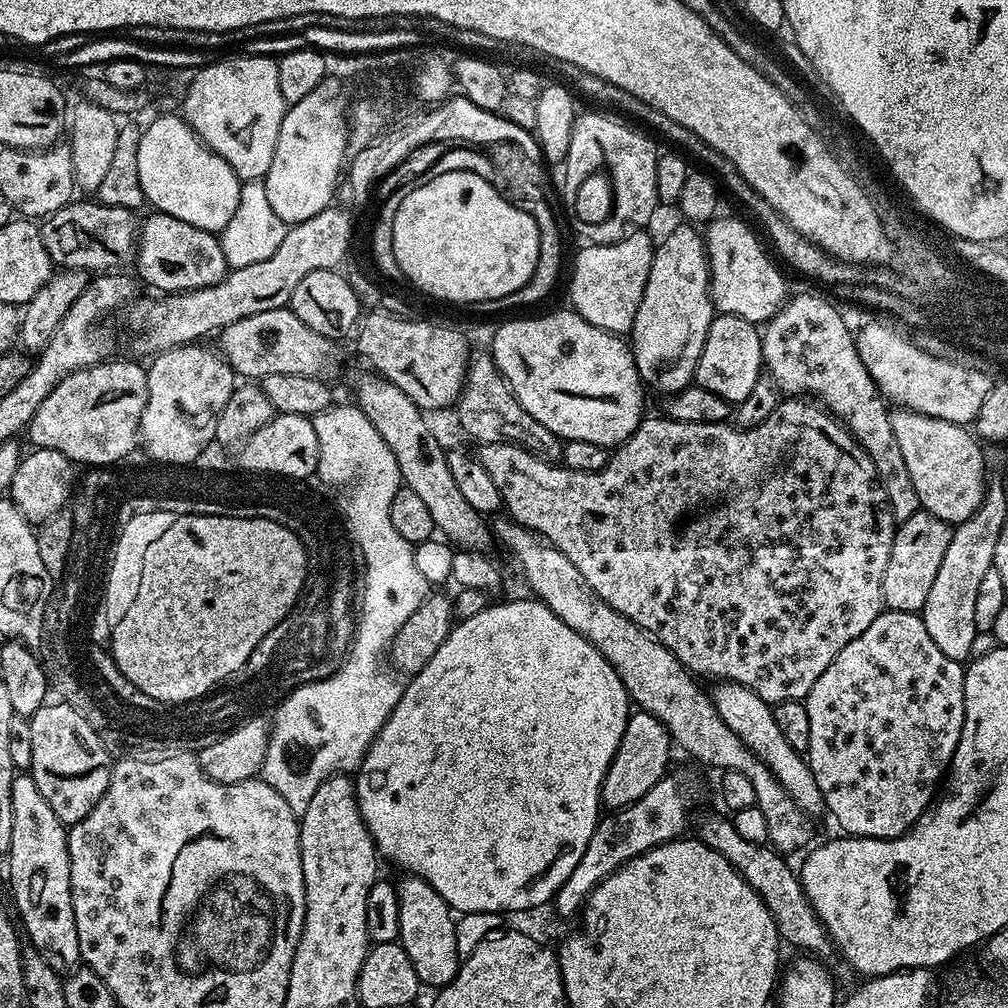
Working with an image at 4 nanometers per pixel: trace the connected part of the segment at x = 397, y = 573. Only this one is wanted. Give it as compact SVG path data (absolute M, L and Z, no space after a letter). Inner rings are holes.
M355 403L339 404L311 417L314 434L318 434L318 466L315 475L321 476L332 488L344 488L347 484L350 486L348 505L344 512L352 523L351 539L359 555L360 552L364 555L364 593L358 596L360 616L358 612L354 620L354 639L346 659L335 672L307 684L296 684L290 698L280 702L274 712L276 717L270 720L266 758L259 775L271 788L278 790L282 798L286 798L286 806L290 806L297 818L304 813L306 806L310 806L314 790L318 790L326 777L352 774L359 769L368 747L390 718L394 706L398 706L402 684L396 681L397 673L391 667L384 668L386 653L391 649L398 630L402 630L402 622L406 622L406 618L410 618L410 614L414 614L414 610L418 610L418 606L422 606L422 602L430 595L429 582L414 562L413 544L402 538L402 534L394 530L394 522L390 522L390 502L402 487L398 462L394 454L390 454L390 446L382 442L382 434L374 430L370 418L366 418L366 414L362 414Z

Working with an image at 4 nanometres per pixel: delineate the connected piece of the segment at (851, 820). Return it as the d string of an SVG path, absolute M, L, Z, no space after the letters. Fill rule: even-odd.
M887 610L881 611L878 618L874 618L874 622L870 622L870 626L866 626L866 630L862 630L862 634L858 634L858 638L854 638L854 642L850 642L846 646L842 646L842 650L834 658L834 662L830 662L830 666L826 666L826 670L822 670L822 674L818 678L818 682L814 682L814 686L810 686L810 694L804 700L806 710L810 714L810 746L806 753L808 767L813 770L818 770L818 779L820 781L820 789L822 790L822 798L824 799L825 809L830 813L834 819L840 823L840 832L849 836L865 836L866 838L882 838L883 840L892 840L895 836L900 836L907 832L916 819L927 810L929 804L932 803L934 797L937 795L936 783L945 779L946 773L949 771L952 763L952 755L958 746L958 738L962 734L962 722L964 721L964 670L965 665L953 658L948 658L938 650L938 645L930 638L929 631L923 625L921 617L915 612L889 612Z

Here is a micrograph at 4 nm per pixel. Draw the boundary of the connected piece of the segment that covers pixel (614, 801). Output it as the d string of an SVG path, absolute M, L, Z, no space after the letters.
M633 711L622 734L622 742L606 770L602 793L603 807L619 810L638 802L638 798L642 798L642 794L646 794L650 786L664 779L669 771L668 759L671 758L672 751L674 752L674 745L666 726L649 712Z

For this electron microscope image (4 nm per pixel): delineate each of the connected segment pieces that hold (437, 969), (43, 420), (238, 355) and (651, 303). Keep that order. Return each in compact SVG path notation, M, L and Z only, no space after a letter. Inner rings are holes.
M408 874L403 878L404 881L396 884L398 943L406 950L421 985L429 984L432 990L445 988L458 974L462 963L453 909L421 876Z
M114 359L71 372L46 394L26 429L35 447L58 450L77 465L112 466L113 457L138 446L140 419L148 397L148 373L143 363Z
M291 307L279 308L278 310L265 310L262 314L250 314L250 318L238 318L238 322L230 322L218 334L218 351L228 365L232 367L237 377L247 378L252 382L263 381L270 374L302 374L306 378L318 378L319 380L331 381L331 376L339 374L340 347L341 345L328 336L318 334L318 330L310 330L298 314L294 314Z
M681 226L670 238L655 245L650 278L646 278L646 290L642 290L642 302L638 302L638 314L634 314L630 347L641 381L663 394L681 392L693 383L713 319L703 235L695 227Z

